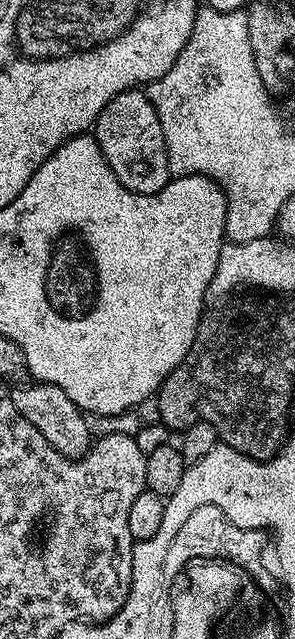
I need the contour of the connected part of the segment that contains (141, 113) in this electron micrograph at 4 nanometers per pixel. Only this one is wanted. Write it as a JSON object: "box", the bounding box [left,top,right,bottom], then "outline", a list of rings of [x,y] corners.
{"box":[95,88,171,196],"outline":[[[132,88],[109,98],[97,119],[95,135],[103,158],[107,158],[111,170],[115,170],[115,178],[119,178],[127,190],[150,196],[169,184],[171,173],[163,126],[159,114],[155,114],[155,106],[141,88]]]}

